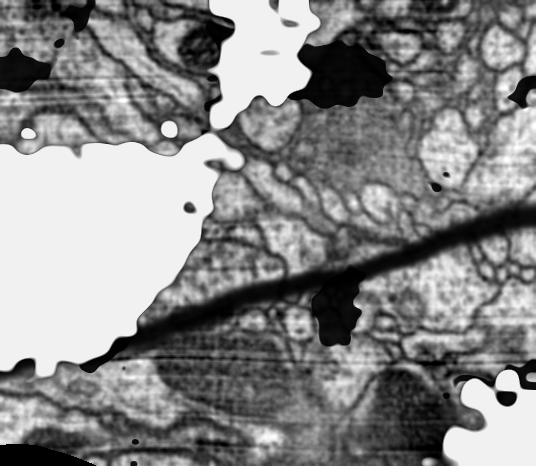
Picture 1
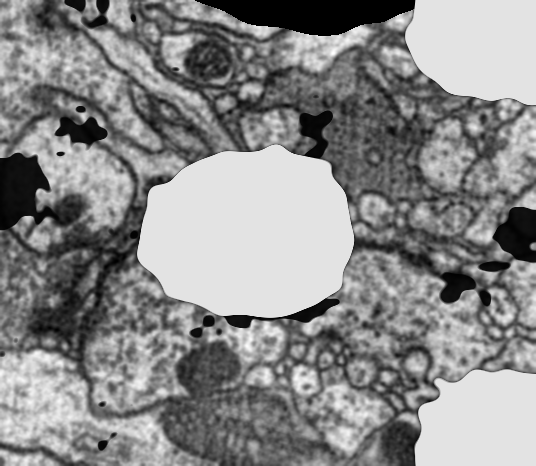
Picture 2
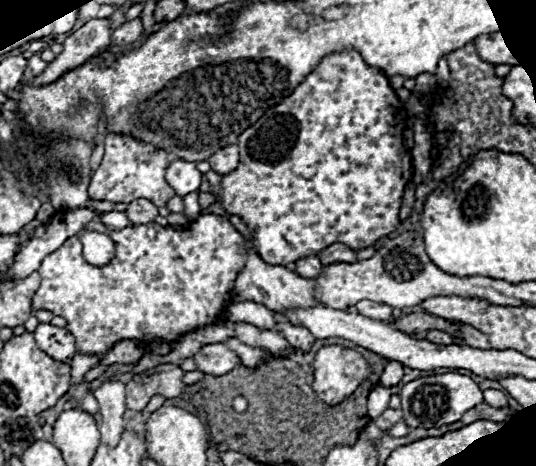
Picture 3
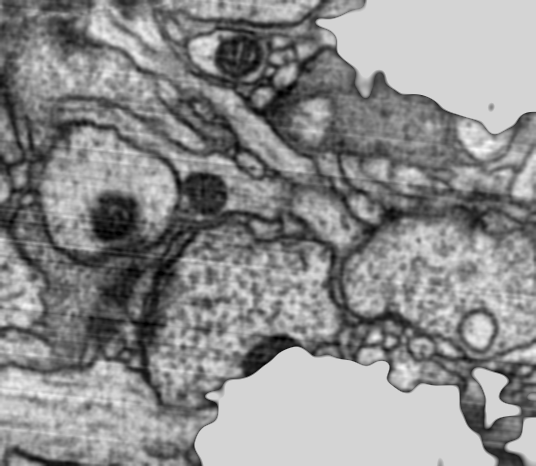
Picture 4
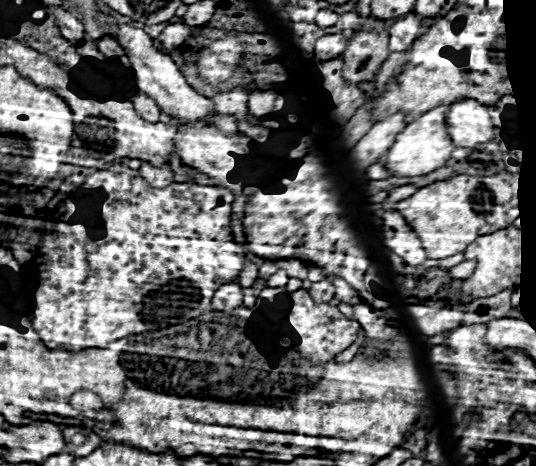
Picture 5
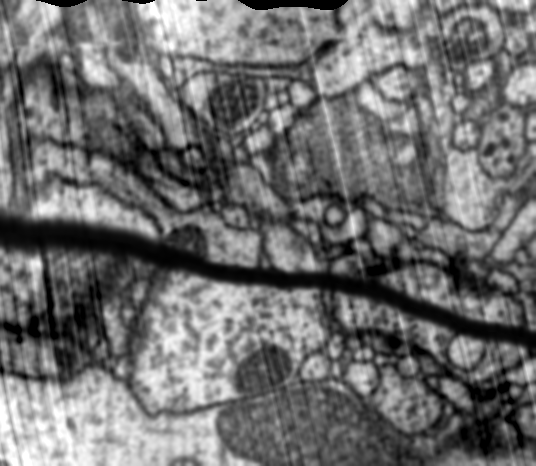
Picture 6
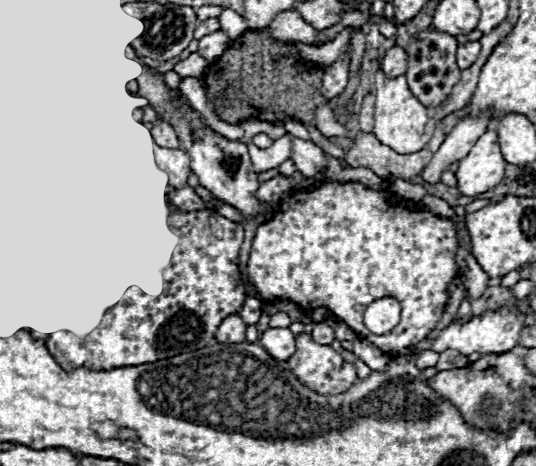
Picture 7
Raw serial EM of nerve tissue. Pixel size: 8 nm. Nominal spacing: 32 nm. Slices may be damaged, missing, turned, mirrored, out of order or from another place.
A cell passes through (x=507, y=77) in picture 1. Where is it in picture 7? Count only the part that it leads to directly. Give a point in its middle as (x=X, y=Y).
(x=468, y=53)

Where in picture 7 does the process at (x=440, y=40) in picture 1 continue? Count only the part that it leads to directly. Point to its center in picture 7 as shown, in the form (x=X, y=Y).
(x=406, y=7)

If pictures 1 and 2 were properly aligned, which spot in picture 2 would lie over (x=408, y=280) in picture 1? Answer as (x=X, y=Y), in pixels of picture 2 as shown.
(x=415, y=338)

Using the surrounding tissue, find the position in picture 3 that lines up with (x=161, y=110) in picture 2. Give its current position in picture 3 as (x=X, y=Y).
(x=446, y=335)

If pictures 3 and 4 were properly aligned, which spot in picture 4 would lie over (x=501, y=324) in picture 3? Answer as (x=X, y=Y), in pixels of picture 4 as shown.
(x=140, y=98)

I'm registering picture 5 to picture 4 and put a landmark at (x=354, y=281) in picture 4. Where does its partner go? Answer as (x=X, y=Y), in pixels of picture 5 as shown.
(x=260, y=222)

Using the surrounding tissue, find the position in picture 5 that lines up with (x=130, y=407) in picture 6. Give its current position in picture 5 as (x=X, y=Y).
(x=29, y=340)

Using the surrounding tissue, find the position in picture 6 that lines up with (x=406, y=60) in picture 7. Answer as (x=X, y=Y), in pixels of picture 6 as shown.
(x=476, y=133)

